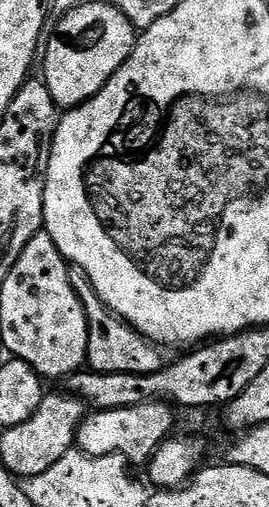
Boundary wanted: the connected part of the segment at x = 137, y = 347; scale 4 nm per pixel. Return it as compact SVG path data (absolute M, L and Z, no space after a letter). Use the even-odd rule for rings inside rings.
M70 265L71 287L75 287L75 295L83 303L83 311L89 324L89 352L87 365L95 373L134 373L147 375L165 368L167 364L166 350L162 346L148 341L143 334L138 333L133 326L128 325L122 317L111 312L99 299L91 279L78 265Z

